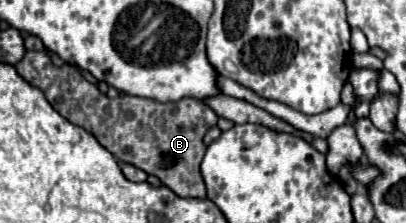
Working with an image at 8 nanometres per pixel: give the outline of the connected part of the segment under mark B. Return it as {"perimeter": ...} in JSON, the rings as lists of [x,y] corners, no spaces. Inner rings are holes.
{"perimeter":[[[26,51],[16,63],[16,71],[34,87],[38,87],[48,103],[70,123],[90,131],[98,143],[118,161],[130,163],[148,175],[158,177],[168,189],[180,197],[206,197],[206,185],[200,173],[206,145],[202,137],[216,125],[218,115],[212,107],[198,99],[182,99],[174,103],[156,103],[152,99],[118,95],[108,99],[96,85],[88,83],[72,65],[56,67],[46,51]],[[146,113],[146,127],[144,127]]]}

